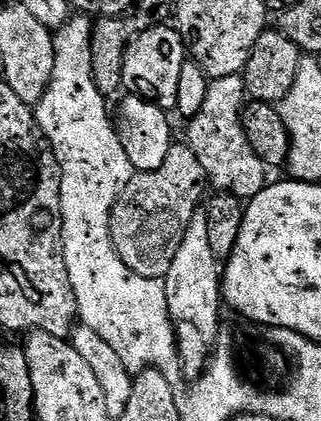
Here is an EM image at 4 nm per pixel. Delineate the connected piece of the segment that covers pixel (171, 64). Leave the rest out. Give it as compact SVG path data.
M152 27L147 32L140 33L126 47L126 53L123 56L122 88L129 95L153 100L160 108L174 110L176 109L176 89L180 83L180 70L184 70L187 63L186 41L179 34L177 27Z

